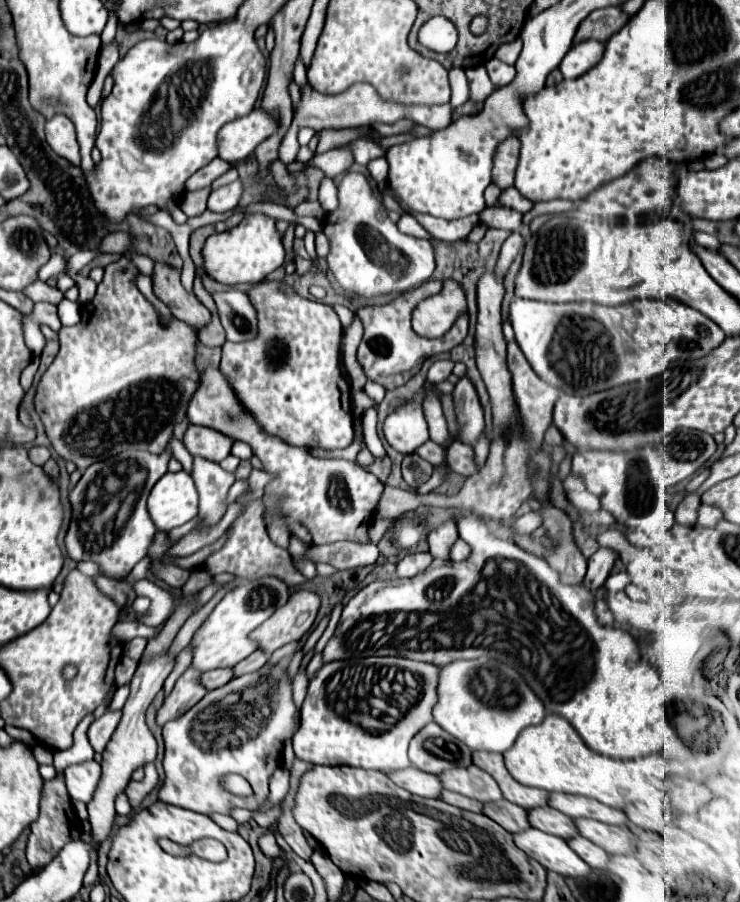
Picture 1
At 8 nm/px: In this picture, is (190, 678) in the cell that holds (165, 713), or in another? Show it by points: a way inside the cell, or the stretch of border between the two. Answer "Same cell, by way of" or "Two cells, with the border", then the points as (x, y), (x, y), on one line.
Same cell, by way of (182, 698)

